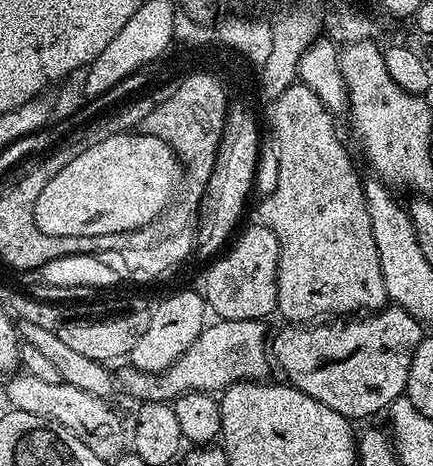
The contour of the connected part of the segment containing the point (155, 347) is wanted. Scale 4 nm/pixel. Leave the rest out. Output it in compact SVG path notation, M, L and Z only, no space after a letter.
M180 290L151 307L150 324L146 324L146 332L142 332L138 344L134 344L130 365L142 372L159 374L161 370L170 368L170 364L174 364L178 356L194 344L194 340L198 340L206 325L206 303L203 294L192 290Z

